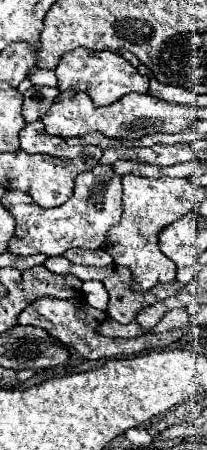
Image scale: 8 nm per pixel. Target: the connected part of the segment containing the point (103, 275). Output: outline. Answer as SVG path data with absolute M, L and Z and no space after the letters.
M53 256L53 258L47 258L47 262L45 262L43 266L45 266L47 270L55 272L55 274L71 274L71 276L77 276L77 278L81 278L81 280L99 280L99 282L103 282L103 286L107 288L107 292L109 292L109 296L111 296L111 298L109 298L107 314L109 314L113 320L119 320L121 324L135 322L137 314L139 314L143 308L147 308L147 306L151 306L151 304L155 304L155 302L159 302L159 300L165 300L165 298L169 298L169 296L175 296L175 294L183 288L183 284L179 284L177 280L173 280L173 282L157 284L157 286L153 286L149 292L133 292L133 290L131 290L131 286L133 286L131 270L127 270L127 268L123 268L123 266L119 266L119 264L111 264L109 268L93 268L93 266L83 266L73 264L73 262L67 262L65 256Z

